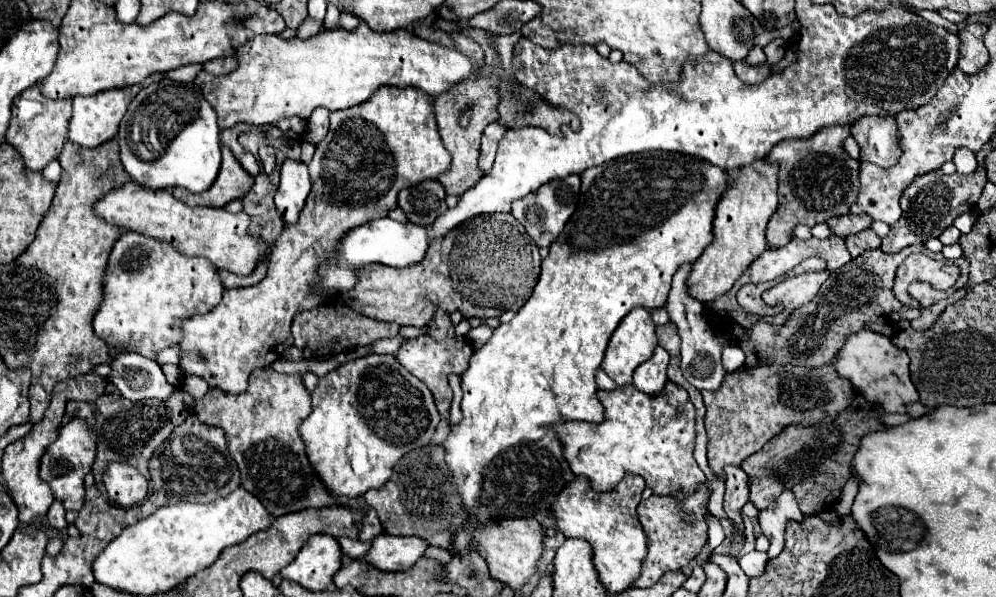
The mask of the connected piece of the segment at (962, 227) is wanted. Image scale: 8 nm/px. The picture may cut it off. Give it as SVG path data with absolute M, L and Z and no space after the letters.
M965 213L957 217L953 225L956 226L962 234L967 234L972 230L976 220L977 216L975 214Z

